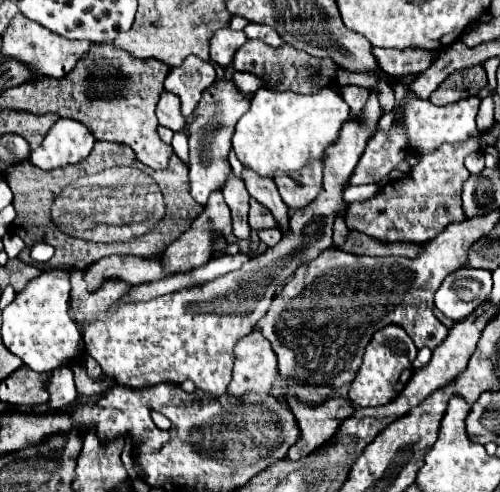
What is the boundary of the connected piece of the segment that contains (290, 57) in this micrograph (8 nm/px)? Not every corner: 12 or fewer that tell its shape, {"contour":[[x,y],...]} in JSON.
{"contour":[[247,41],[233,67],[273,91],[339,93],[337,63]]}

